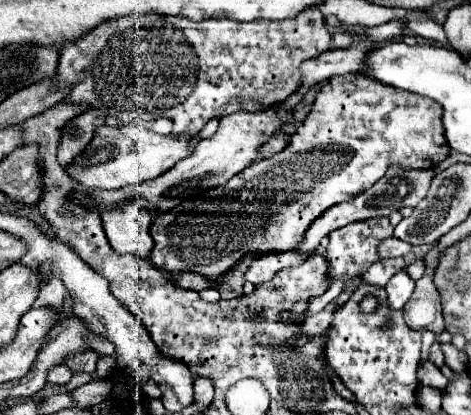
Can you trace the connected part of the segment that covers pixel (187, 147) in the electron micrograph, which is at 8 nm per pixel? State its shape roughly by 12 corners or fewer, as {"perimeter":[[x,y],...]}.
{"perimeter":[[103,125],[65,171],[85,187],[155,179],[195,135]]}

